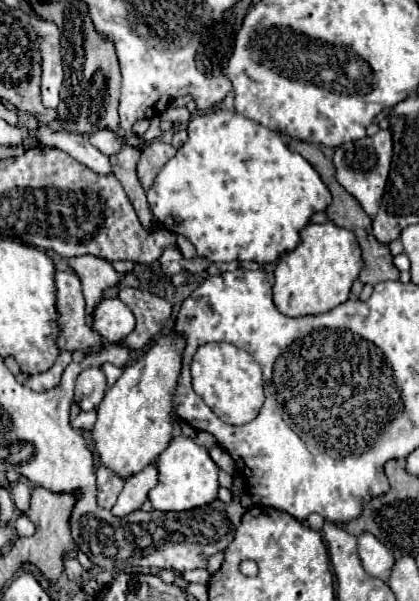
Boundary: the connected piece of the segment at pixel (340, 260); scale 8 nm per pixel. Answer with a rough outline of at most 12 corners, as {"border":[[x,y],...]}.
{"border":[[311,223],[277,261],[287,317],[349,299],[365,263],[351,231]]}

